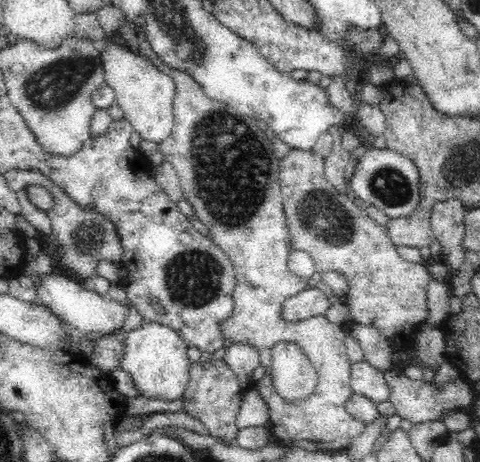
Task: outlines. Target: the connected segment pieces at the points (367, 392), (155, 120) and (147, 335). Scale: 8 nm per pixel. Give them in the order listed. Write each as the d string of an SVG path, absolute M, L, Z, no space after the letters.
M368 362L350 364L350 376L352 376L352 390L362 394L374 404L390 402L390 390L386 386L386 376L382 376L378 370L374 370Z
M106 38L106 48L102 52L102 64L106 70L106 84L116 92L116 106L124 110L124 120L134 126L134 132L142 142L162 144L170 138L176 116L174 116L174 100L176 100L176 82L156 70L152 64L144 62L130 46L118 46L110 38Z
M142 320L142 324L138 324L136 330L130 330L124 340L122 370L134 378L136 388L142 392L144 398L164 402L180 400L190 384L192 362L188 350L190 348L186 346L186 342L170 326Z

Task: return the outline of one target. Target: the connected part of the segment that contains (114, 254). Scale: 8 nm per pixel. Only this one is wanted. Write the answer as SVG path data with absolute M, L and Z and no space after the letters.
M10 170L10 172L4 174L4 178L6 178L8 188L14 190L16 194L26 186L44 186L48 192L52 192L56 202L48 210L48 216L52 220L52 228L54 228L56 238L66 246L66 252L60 254L64 258L62 272L66 276L70 276L72 280L88 284L92 278L96 278L96 262L98 260L110 260L110 262L120 262L122 260L124 248L122 248L122 242L118 238L116 226L114 226L114 222L110 222L110 218L106 218L106 216L102 216L102 214L98 214L90 208L78 206L62 190L62 186L58 186L56 182L50 182L50 178L46 178L46 174L42 174L38 170L32 170L32 172L28 172L28 170Z

